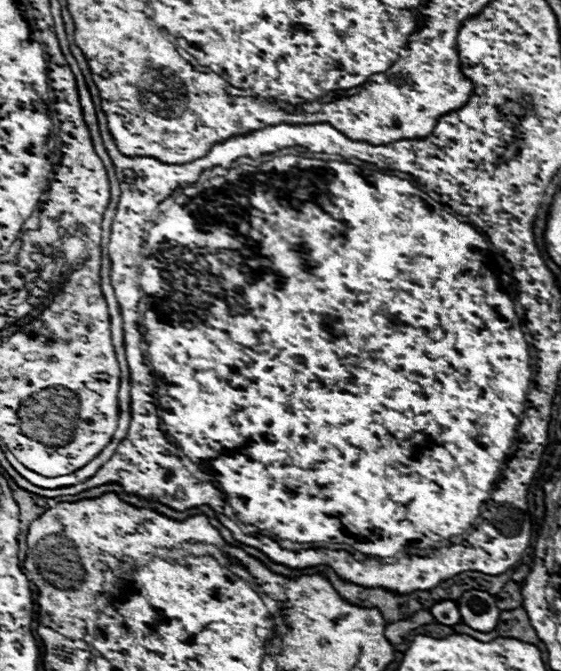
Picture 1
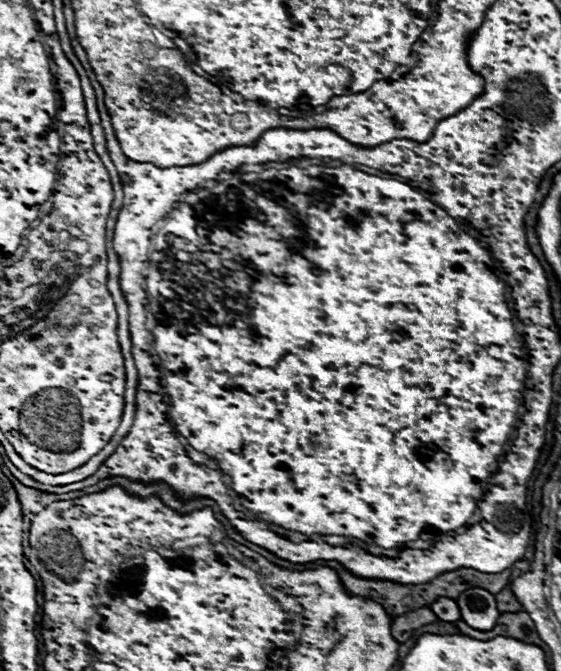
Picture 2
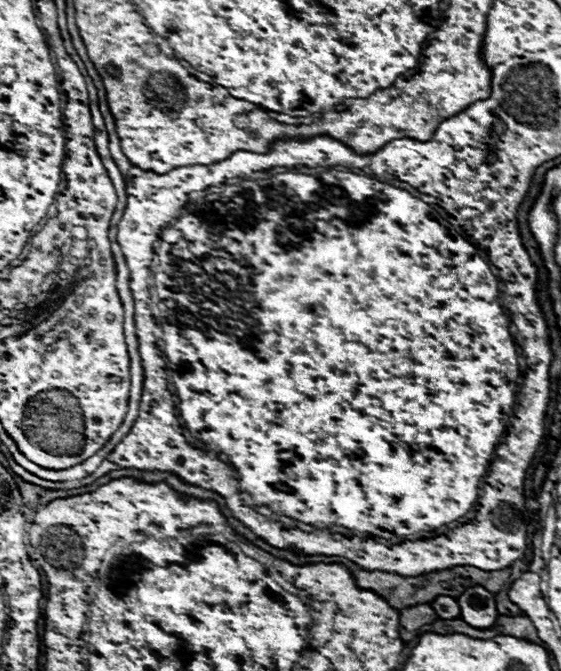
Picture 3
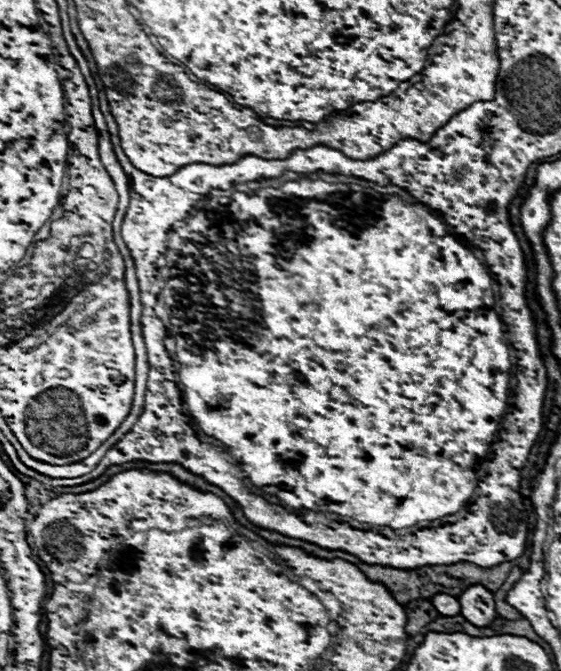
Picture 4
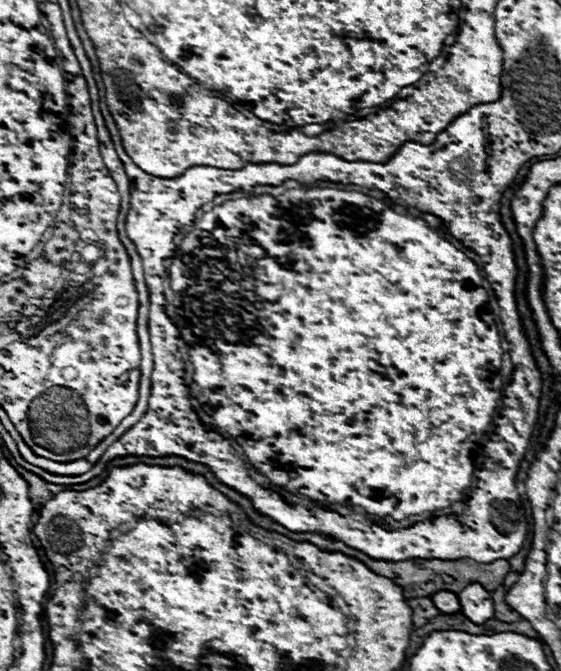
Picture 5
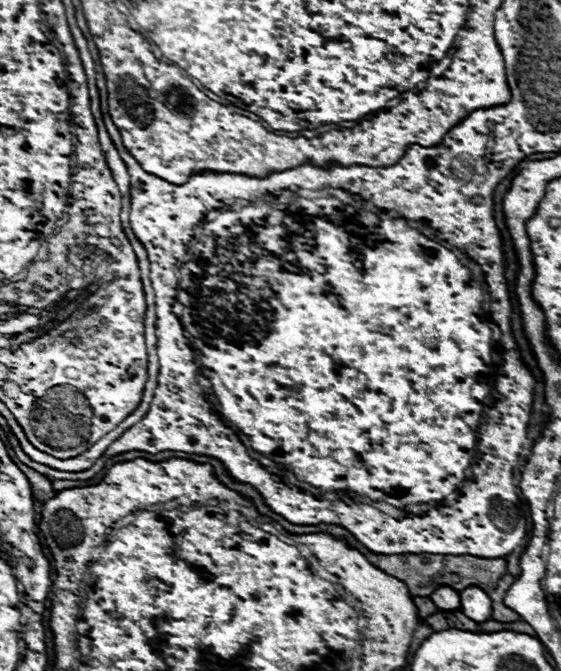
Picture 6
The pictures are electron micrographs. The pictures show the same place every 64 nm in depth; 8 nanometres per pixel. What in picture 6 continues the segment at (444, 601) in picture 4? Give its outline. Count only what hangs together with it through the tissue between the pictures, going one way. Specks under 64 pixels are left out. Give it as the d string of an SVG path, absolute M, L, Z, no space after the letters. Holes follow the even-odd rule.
M438 588L438 592L434 592L434 596L430 598L440 610L458 610L460 608L460 594L454 592L452 588Z

